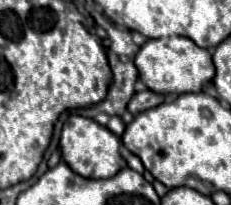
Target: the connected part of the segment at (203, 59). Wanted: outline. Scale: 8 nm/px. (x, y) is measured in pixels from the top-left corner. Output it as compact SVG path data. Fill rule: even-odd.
M169 37L169 39L147 39L135 55L135 65L139 69L139 79L147 89L159 95L183 95L183 93L199 93L205 85L209 85L215 77L215 65L211 61L211 53L207 49L197 47L187 37Z

